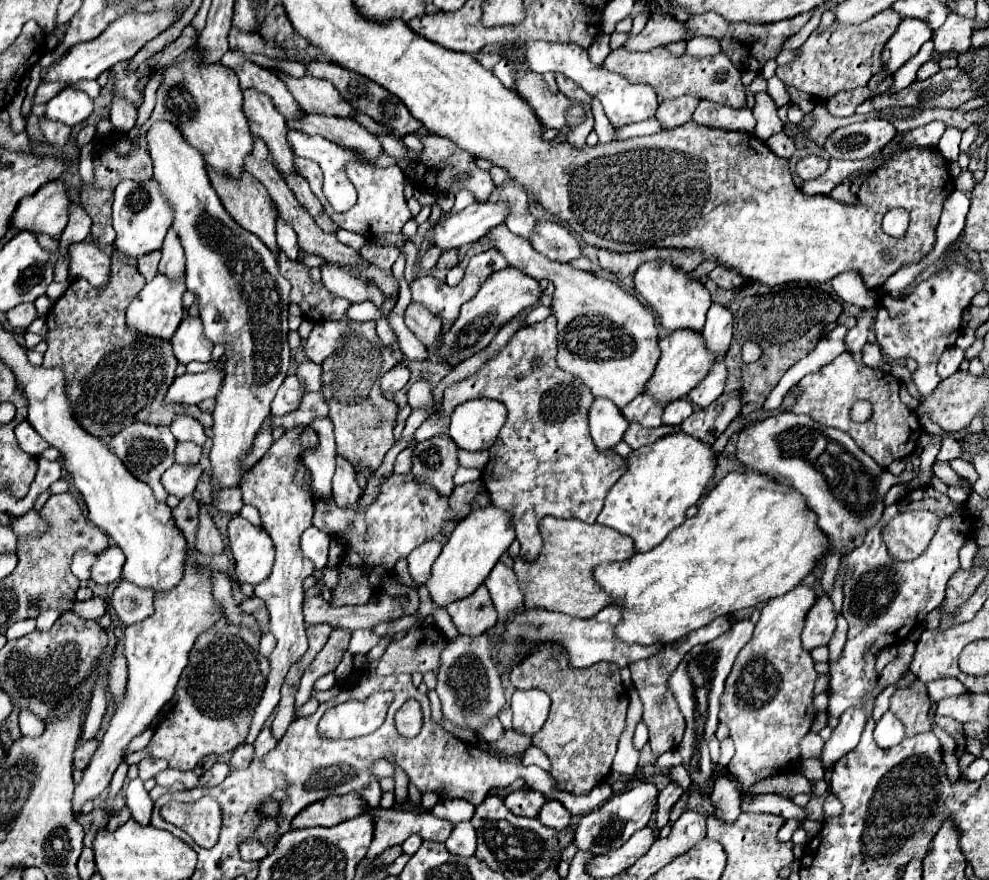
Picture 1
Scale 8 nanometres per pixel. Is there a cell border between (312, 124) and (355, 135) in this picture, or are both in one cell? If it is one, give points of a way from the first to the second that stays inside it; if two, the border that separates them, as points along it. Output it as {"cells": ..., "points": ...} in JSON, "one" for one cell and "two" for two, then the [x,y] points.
{"cells":"one","points":[[333,127]]}

